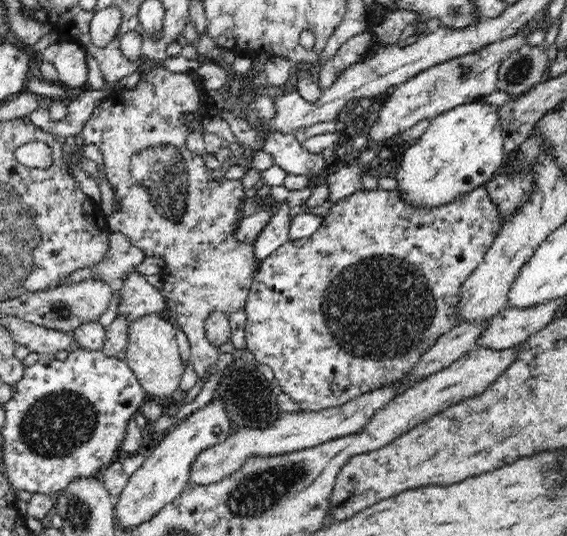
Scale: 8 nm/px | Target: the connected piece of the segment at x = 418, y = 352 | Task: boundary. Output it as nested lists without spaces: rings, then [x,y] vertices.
[[[484,185],[476,187],[466,195],[457,197],[457,200],[448,205],[429,210],[421,210],[421,208],[415,210],[413,206],[405,204],[405,200],[401,198],[401,192],[397,190],[384,191],[378,188],[376,191],[369,191],[369,189],[361,188],[353,195],[337,201],[311,237],[295,241],[287,240],[269,257],[258,261],[244,305],[246,313],[244,347],[253,353],[256,366],[272,369],[280,391],[287,393],[300,409],[306,412],[337,407],[364,393],[381,389],[401,379],[416,365],[419,357],[441,338],[441,335],[451,331],[459,323],[458,308],[453,307],[458,304],[461,284],[483,261],[485,253],[491,247],[502,225],[500,210],[493,205],[493,198],[489,198],[489,192]]]

